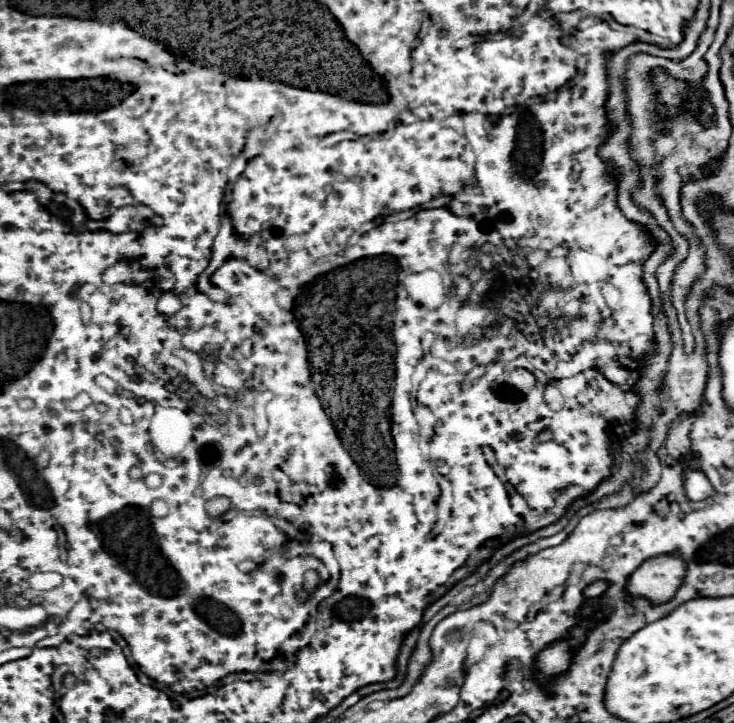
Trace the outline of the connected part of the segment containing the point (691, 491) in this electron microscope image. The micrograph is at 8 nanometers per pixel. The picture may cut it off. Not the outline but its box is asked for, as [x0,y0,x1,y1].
[683,470,713,500]

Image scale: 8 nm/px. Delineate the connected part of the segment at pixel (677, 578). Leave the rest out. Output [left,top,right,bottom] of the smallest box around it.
[629,554,685,604]

